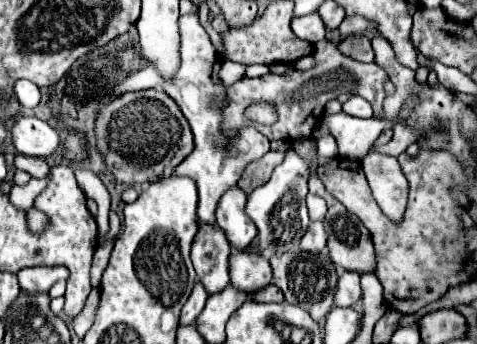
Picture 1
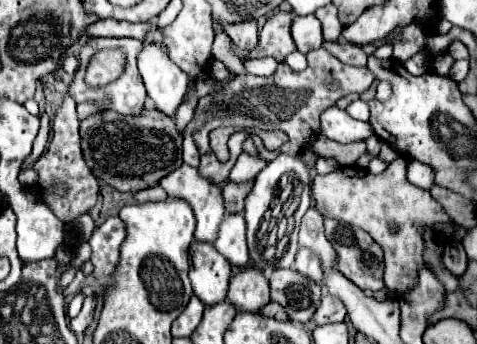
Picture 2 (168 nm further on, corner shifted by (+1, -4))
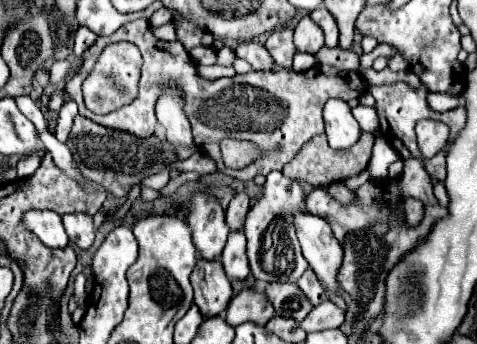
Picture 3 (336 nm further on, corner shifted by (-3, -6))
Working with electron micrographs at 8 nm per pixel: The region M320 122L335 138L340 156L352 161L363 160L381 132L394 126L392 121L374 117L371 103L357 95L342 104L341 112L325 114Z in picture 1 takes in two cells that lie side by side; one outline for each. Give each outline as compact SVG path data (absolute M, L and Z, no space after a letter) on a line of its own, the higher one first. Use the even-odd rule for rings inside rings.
M352 95L349 100L342 104L342 111L356 118L374 117L371 103L362 96Z
M343 113L328 114L322 117L323 125L329 128L335 138L338 153L352 161L361 161L374 147L375 140L385 129L392 129L394 122L378 117L356 118Z

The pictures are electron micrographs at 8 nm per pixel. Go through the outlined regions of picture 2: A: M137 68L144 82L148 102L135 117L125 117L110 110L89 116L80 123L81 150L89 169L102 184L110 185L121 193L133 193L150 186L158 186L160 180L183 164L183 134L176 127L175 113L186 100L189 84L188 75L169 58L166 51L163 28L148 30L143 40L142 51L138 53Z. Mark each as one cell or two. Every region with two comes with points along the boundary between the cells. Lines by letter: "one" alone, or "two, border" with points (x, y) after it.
A: two, border (149, 105), (161, 112), (173, 117)

